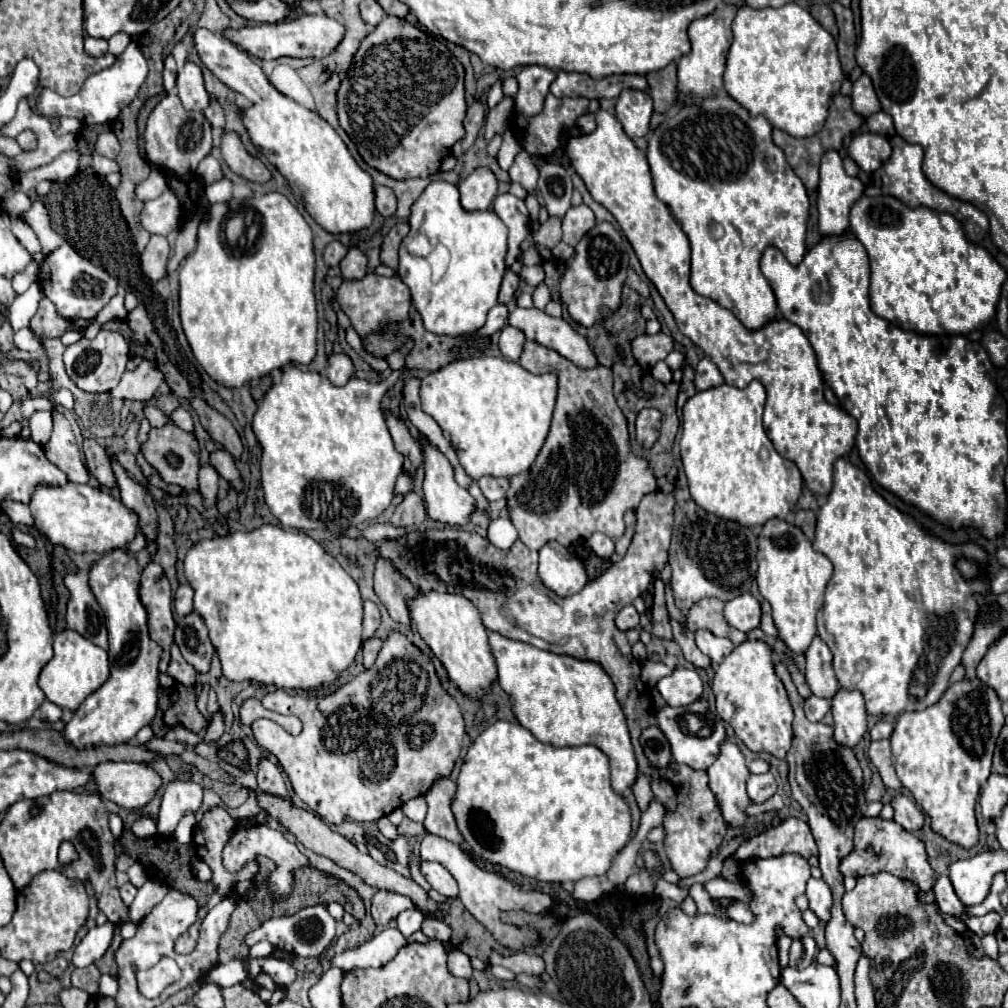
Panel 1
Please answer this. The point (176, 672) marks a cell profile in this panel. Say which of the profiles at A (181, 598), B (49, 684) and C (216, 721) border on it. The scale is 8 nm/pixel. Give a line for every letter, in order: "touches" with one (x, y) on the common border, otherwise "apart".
A: apart
B: apart
C: apart

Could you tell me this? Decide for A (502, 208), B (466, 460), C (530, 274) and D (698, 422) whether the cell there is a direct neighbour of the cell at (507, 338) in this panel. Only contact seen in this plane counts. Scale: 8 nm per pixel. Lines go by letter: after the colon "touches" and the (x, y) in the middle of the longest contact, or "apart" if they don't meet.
A: apart
B: touches (510, 360)
C: apart
D: apart

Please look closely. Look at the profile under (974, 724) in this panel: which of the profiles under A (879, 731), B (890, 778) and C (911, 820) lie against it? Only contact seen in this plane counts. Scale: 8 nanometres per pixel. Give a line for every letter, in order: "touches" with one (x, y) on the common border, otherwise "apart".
A: touches (892, 730)
B: touches (893, 764)
C: touches (921, 809)

